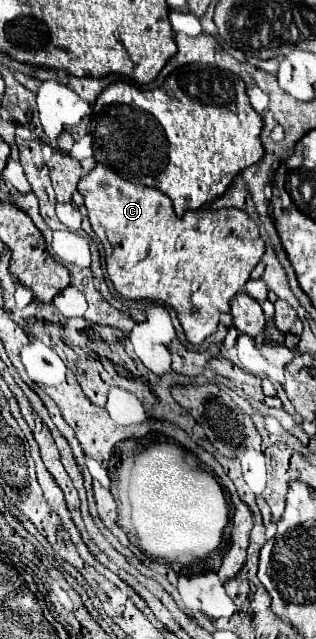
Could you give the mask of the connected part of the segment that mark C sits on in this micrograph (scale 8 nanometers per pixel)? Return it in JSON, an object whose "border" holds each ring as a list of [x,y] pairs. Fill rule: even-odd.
{"border":[[[96,164],[96,168],[78,182],[78,192],[84,196],[92,230],[104,246],[106,270],[114,290],[124,300],[150,300],[176,310],[184,334],[192,344],[202,344],[212,336],[218,330],[220,316],[230,312],[230,300],[242,292],[250,272],[264,254],[264,242],[254,220],[236,208],[188,212],[180,218],[174,214],[172,200],[164,192],[122,180],[102,164]]]}

